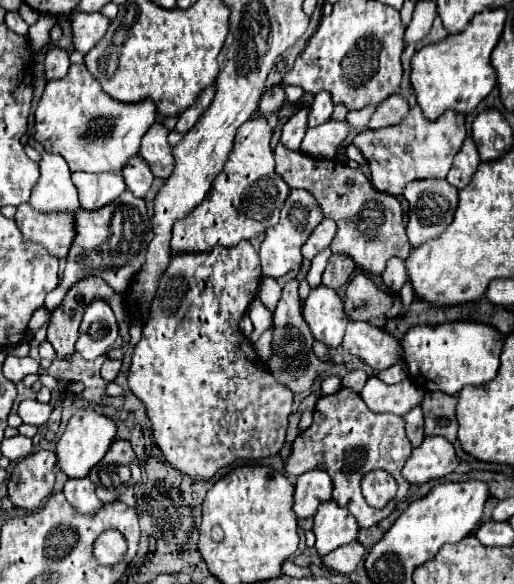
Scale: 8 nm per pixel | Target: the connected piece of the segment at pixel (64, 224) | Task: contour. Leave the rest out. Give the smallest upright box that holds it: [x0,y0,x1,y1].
[16,204,74,258]

